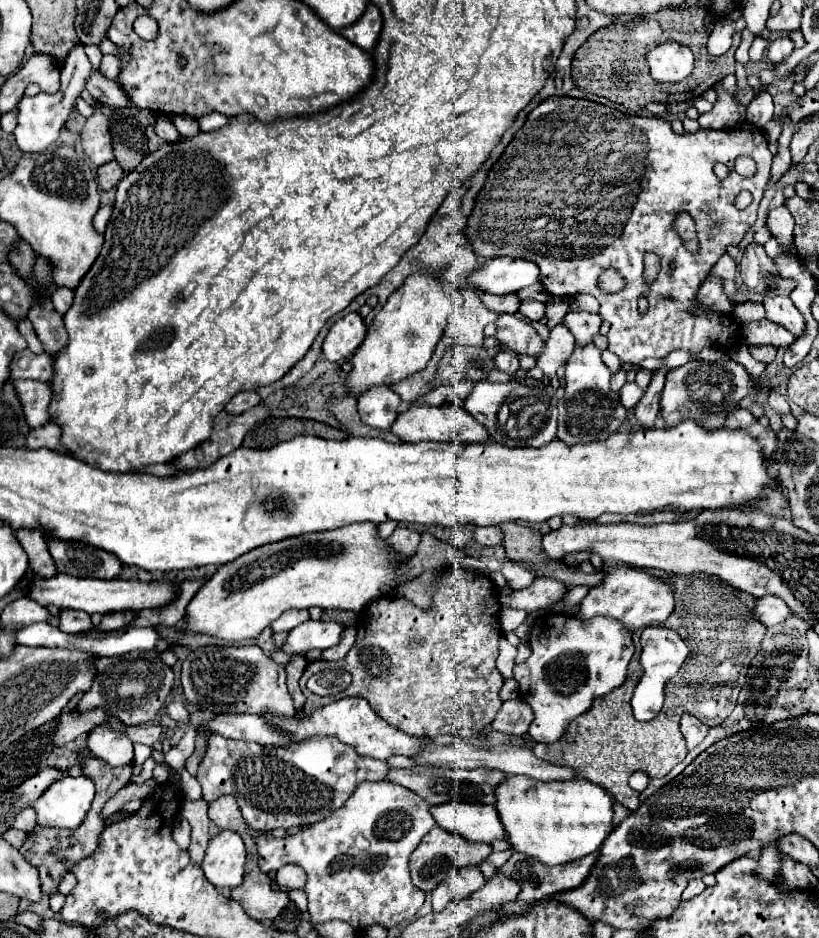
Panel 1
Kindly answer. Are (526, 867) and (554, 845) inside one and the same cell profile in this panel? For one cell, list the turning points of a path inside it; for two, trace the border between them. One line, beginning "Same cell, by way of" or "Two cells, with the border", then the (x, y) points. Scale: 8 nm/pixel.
Two cells, with the border (515, 851), (532, 858), (537, 858), (546, 866), (557, 866), (579, 861), (580, 858), (588, 857), (588, 854), (593, 854), (596, 850), (599, 850)

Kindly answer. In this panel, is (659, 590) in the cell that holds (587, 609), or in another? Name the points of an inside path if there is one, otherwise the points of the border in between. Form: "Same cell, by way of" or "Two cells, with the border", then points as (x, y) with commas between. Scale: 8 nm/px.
Same cell, by way of (624, 603)

